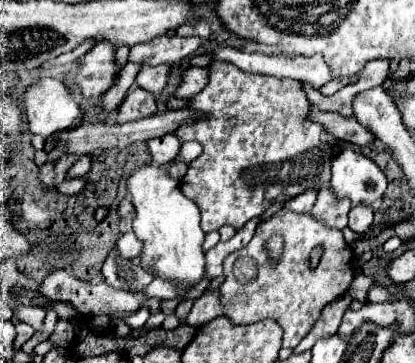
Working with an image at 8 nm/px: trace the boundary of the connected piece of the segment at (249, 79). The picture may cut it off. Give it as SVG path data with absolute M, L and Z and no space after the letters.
M215 60L209 66L209 84L189 100L189 108L203 112L203 118L195 126L177 130L175 136L181 136L183 142L201 142L203 154L189 164L179 190L199 206L203 232L219 230L225 224L239 230L271 204L329 184L331 158L323 150L323 130L309 122L311 104L297 80L249 74Z

